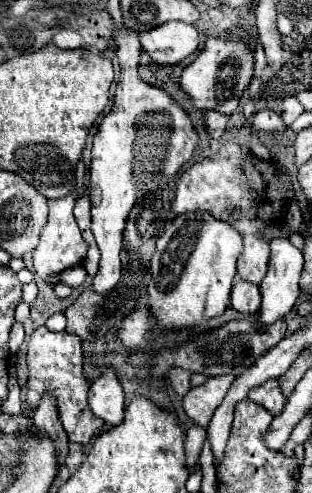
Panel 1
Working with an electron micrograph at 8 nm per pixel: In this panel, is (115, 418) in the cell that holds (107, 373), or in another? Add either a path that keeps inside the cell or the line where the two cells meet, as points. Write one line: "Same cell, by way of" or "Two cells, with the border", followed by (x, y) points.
Same cell, by way of (113, 396)

